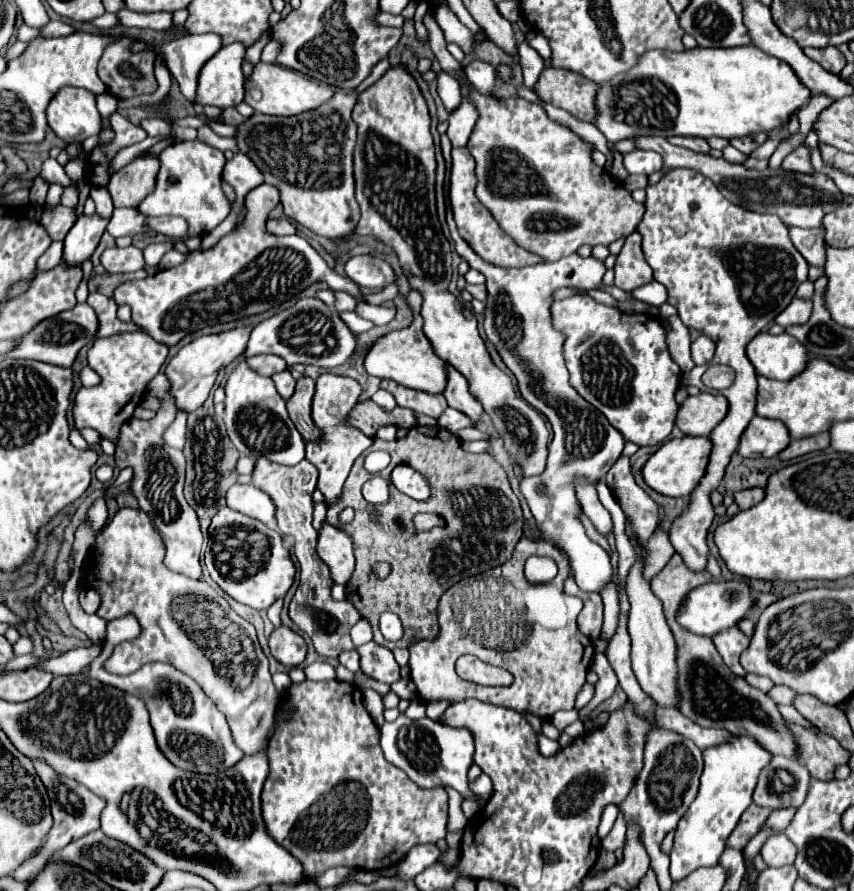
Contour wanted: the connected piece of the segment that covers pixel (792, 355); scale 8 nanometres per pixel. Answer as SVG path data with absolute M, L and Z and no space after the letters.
M759 332L747 344L747 358L755 366L757 374L773 380L793 378L809 360L805 346L795 338L789 334L773 336L769 332Z

